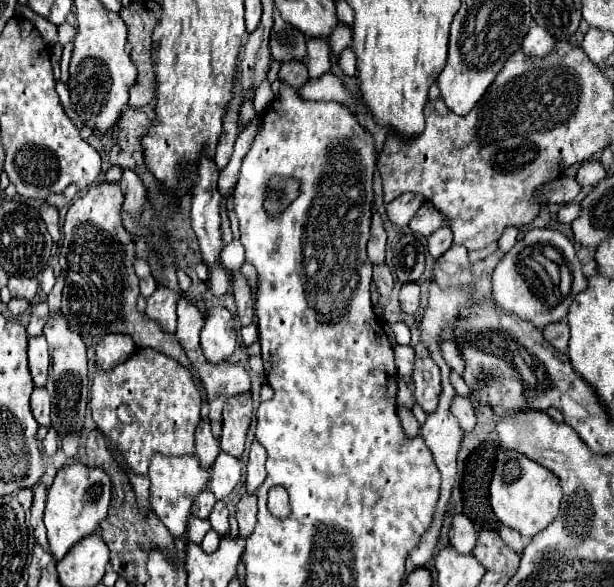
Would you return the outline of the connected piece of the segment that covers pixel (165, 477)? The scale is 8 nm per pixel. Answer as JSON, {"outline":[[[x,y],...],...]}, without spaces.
{"outline":[[[154,453],[148,467],[148,479],[150,479],[150,503],[154,513],[162,519],[162,523],[168,527],[168,531],[174,537],[180,537],[186,531],[188,517],[190,517],[190,505],[194,497],[208,487],[210,471],[200,471],[198,459],[194,457],[166,457],[160,453]]]}

